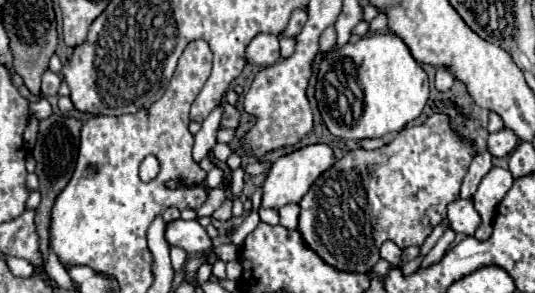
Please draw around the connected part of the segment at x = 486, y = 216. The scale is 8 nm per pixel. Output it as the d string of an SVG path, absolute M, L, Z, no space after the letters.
M492 168L482 178L482 182L478 186L478 192L472 198L474 208L482 216L482 224L474 234L478 240L487 240L488 234L492 234L494 210L500 204L500 200L504 198L504 194L512 188L512 182L514 182L514 178L512 178L510 170L504 170L504 168Z

